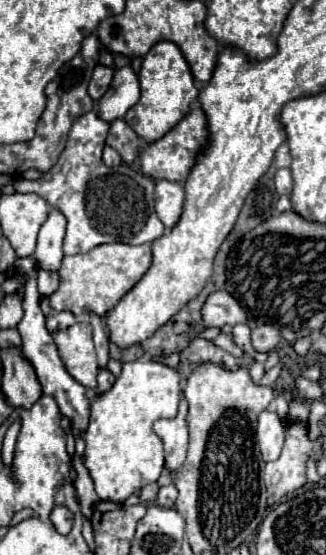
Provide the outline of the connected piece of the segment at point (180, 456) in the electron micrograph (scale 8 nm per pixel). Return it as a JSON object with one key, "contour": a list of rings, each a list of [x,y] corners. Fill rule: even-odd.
{"contour":[[[182,399],[178,405],[178,415],[172,419],[158,419],[154,423],[154,433],[164,443],[166,467],[174,473],[186,459],[188,451],[188,423],[186,423],[186,401]]]}

